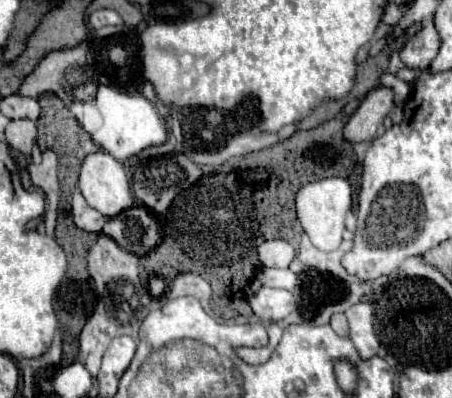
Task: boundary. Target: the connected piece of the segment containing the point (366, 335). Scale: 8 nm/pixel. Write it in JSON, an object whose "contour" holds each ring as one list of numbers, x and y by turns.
{"contour":[[356,303,346,311,350,323,350,339,362,359,376,355,380,343,374,333,374,309,370,303]]}

